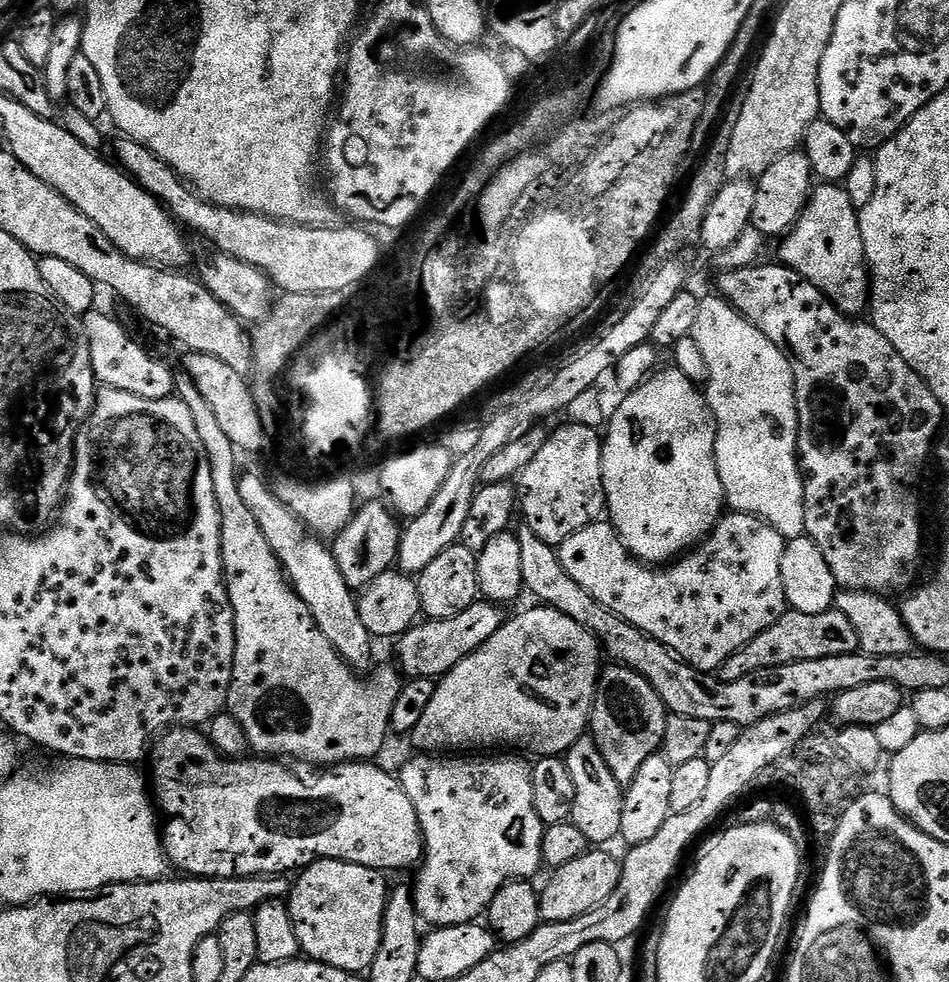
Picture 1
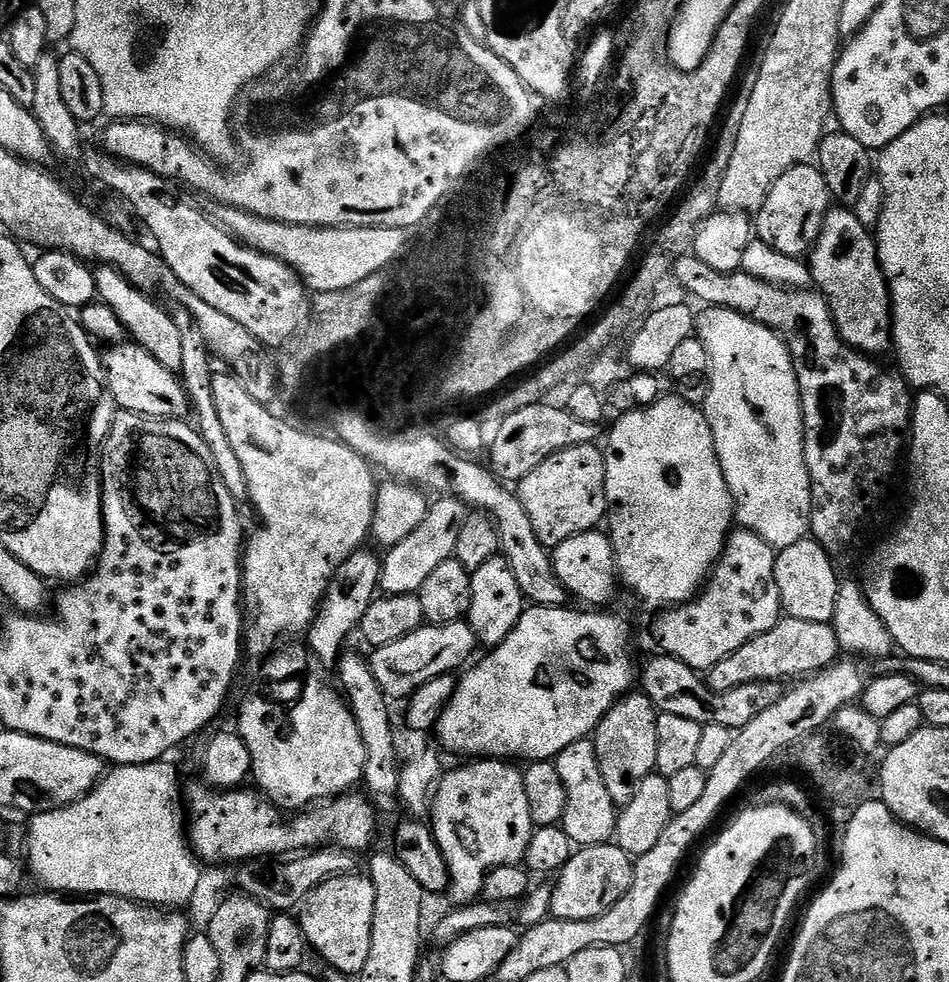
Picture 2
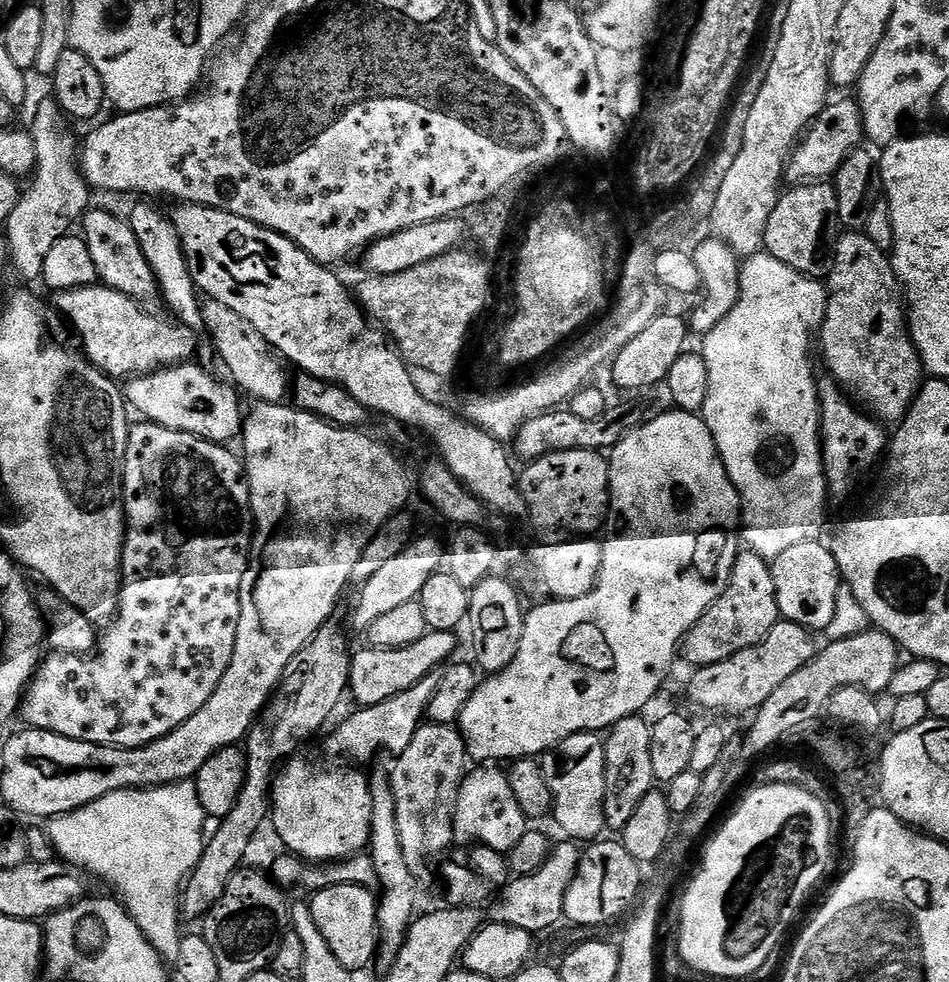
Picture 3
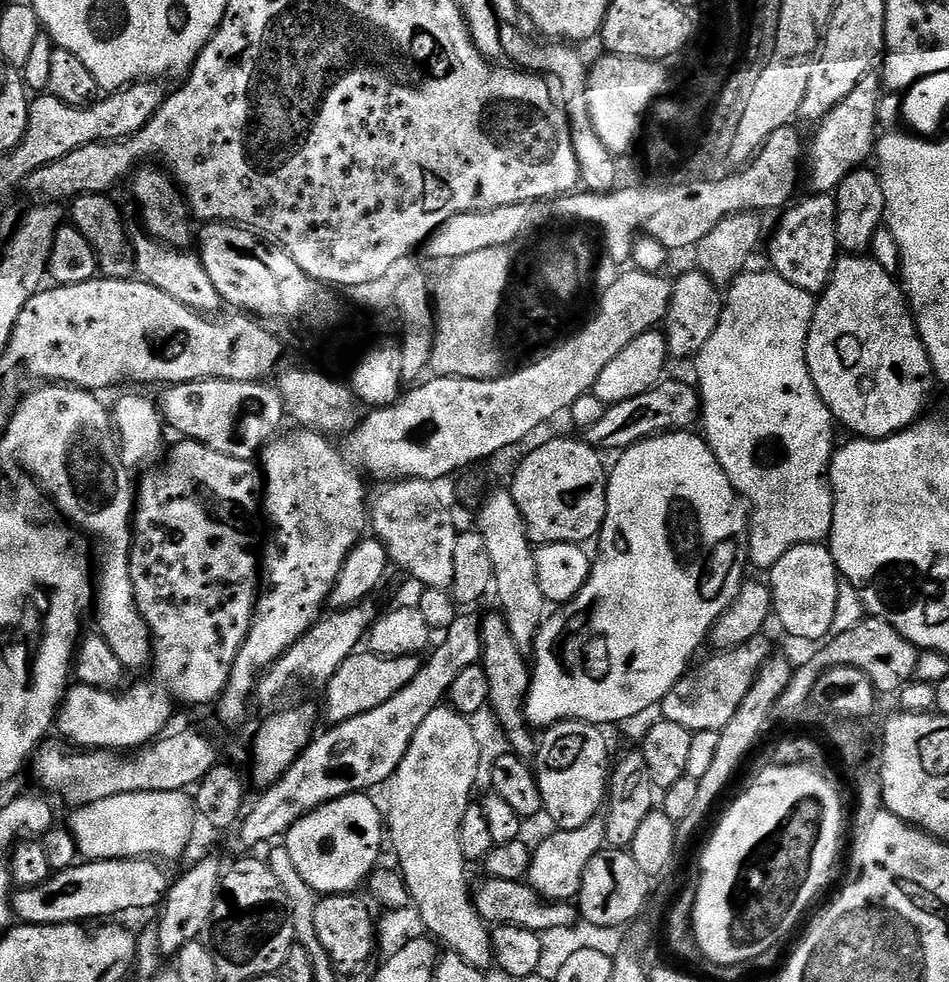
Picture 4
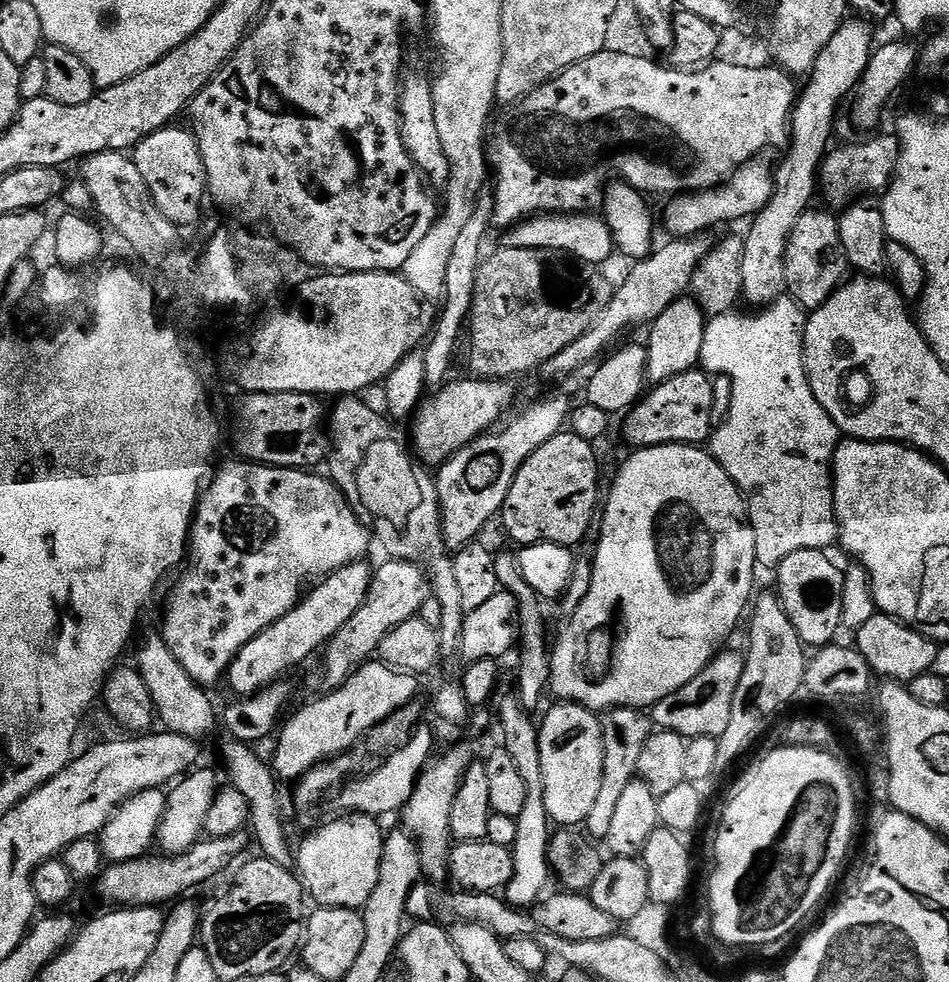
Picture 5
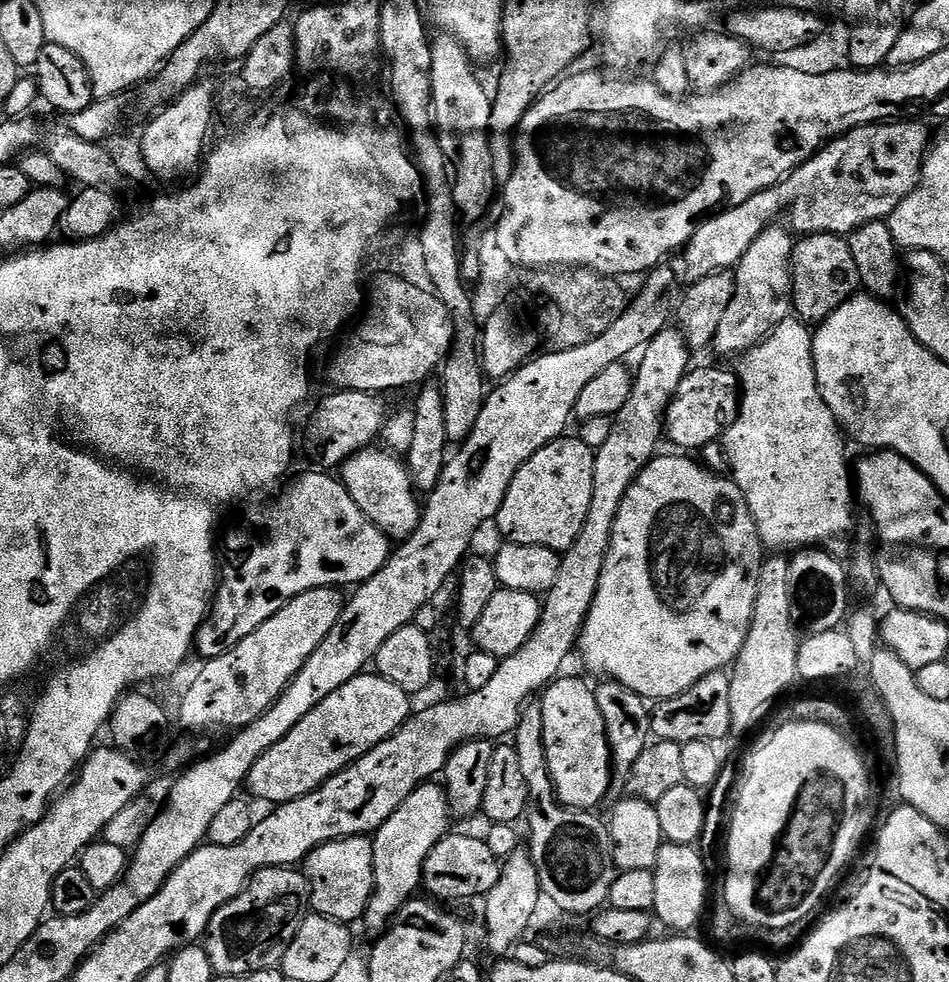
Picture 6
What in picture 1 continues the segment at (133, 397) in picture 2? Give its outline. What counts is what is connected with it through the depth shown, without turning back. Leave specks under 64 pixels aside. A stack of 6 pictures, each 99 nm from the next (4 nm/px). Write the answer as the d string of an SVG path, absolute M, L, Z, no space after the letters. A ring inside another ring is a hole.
M93 310L82 318L86 342L90 342L90 366L97 385L126 390L138 398L167 400L174 392L174 372L156 356L151 356L108 312Z

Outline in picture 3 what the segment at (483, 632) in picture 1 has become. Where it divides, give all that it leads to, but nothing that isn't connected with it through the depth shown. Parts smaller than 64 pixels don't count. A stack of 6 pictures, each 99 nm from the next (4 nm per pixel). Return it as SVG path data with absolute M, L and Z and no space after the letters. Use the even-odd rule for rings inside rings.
M429 630L425 636L418 638L418 642L413 642L411 646L402 646L398 650L378 650L364 646L360 653L357 651L353 655L350 666L348 686L351 699L353 696L357 705L369 708L378 702L386 702L386 698L394 698L394 694L402 694L402 690L410 690L410 686L422 682L428 672L437 671L455 657L452 655L456 652L456 638L456 632Z

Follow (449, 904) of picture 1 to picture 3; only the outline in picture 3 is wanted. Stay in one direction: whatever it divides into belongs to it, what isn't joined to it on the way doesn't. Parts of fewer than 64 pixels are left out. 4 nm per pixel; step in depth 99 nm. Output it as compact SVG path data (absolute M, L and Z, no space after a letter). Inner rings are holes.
M480 766L475 770L469 771L464 777L460 793L458 794L458 802L454 810L454 818L452 819L452 834L457 845L468 844L467 846L479 846L485 844L494 850L505 854L512 851L514 846L518 846L522 834L526 834L530 830L530 822L522 814L522 806L518 806L518 801L514 798L514 790L510 790L510 782L508 781L507 771L501 770L496 766Z

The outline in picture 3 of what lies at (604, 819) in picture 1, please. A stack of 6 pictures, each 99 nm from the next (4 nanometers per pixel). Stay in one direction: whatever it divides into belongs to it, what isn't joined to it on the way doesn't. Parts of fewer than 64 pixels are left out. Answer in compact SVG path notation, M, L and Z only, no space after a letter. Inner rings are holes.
M579 732L563 740L557 748L551 748L542 757L542 767L546 774L546 786L552 795L552 816L556 824L565 832L569 841L595 842L605 835L604 799L606 798L606 762L604 761L605 737L595 732Z

